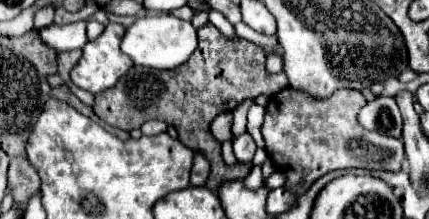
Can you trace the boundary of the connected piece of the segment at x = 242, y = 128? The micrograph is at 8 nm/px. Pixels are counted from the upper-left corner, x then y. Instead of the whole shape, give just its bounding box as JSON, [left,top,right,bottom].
[232,100,254,136]

